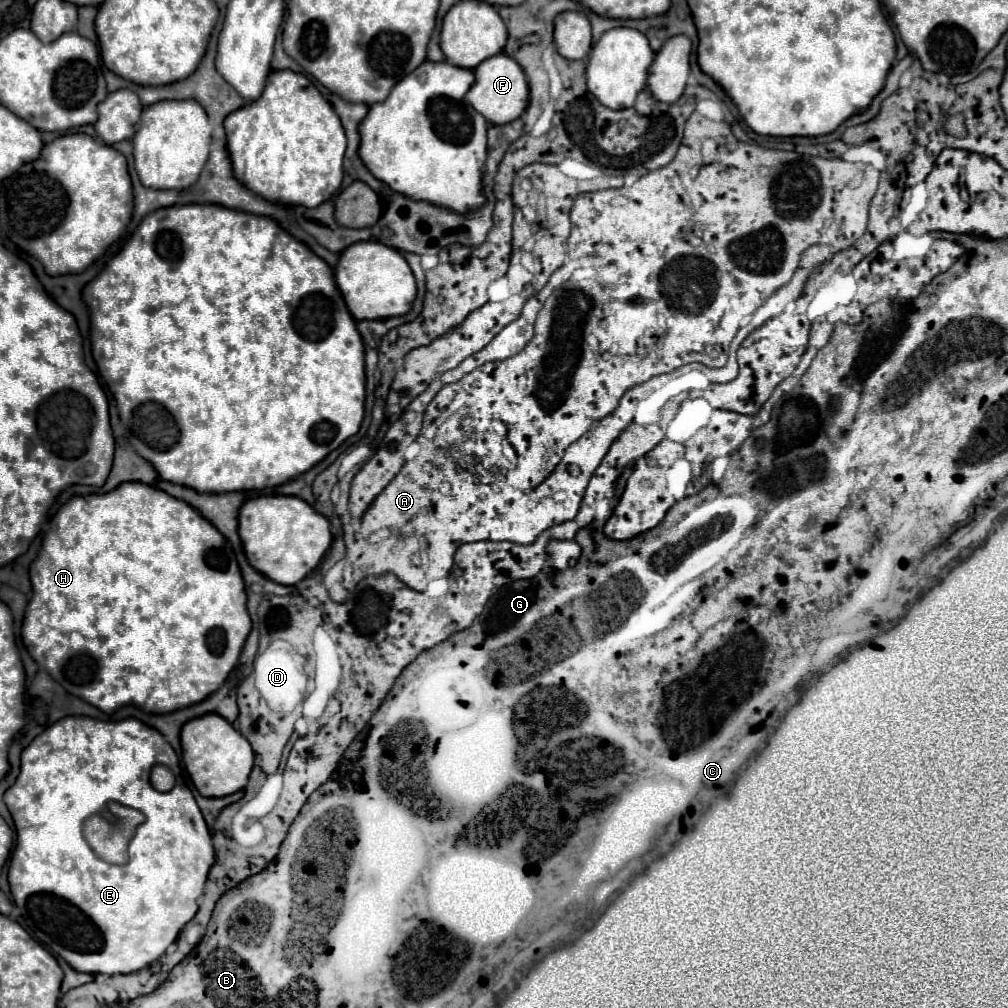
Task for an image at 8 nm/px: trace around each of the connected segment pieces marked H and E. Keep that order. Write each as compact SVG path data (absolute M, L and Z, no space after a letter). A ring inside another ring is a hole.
M125 482L121 486L117 486L115 490L107 492L107 494L89 494L89 496L75 496L71 498L67 504L58 510L53 516L50 522L50 530L44 536L42 546L38 557L33 564L33 570L31 570L31 586L33 586L33 598L29 600L27 604L27 610L25 610L25 620L23 620L23 630L21 630L21 636L23 636L23 644L27 646L29 654L33 656L33 660L45 668L67 692L83 698L85 702L97 706L99 710L111 714L115 708L119 706L125 706L125 704L135 704L147 712L153 712L153 714L165 714L165 712L173 712L177 708L185 708L185 706L191 706L191 704L197 704L201 702L203 698L207 698L209 694L213 694L223 682L225 682L234 666L238 665L239 656L241 654L243 644L245 644L245 638L251 630L251 618L247 614L247 608L245 608L245 586L243 586L243 578L241 578L241 572L239 572L239 566L235 568L235 554L233 554L233 548L229 546L227 538L209 522L209 520L203 520L203 516L199 516L199 512L195 512L195 508L191 508L185 500L177 500L173 496L169 496L167 492L159 490L159 488L151 488L149 484L139 484L139 482Z
M65 716L59 722L55 722L47 732L39 734L23 752L21 752L21 772L15 780L15 784L5 792L3 796L9 812L15 822L15 830L17 830L17 844L9 862L9 886L11 886L11 896L15 906L21 912L21 920L25 930L41 944L45 946L49 952L59 954L71 968L79 970L79 972L89 972L89 974L129 974L129 972L137 972L145 966L149 966L151 962L155 962L165 948L177 938L179 930L195 916L197 912L197 898L203 894L203 886L207 880L207 872L213 864L213 844L211 844L211 834L209 828L201 816L201 810L193 798L193 792L189 790L189 786L185 784L183 778L183 770L179 768L179 758L175 754L175 750L169 746L169 742L151 726L143 724L134 718L127 718L120 721L103 721L89 716ZM155 764L164 764L167 768L173 768L177 782L173 786L173 790L169 792L157 792L151 782L149 782L149 772ZM107 802L119 802L123 806L135 808L139 812L145 814L145 822L141 826L137 826L135 836L131 838L131 860L129 864L117 866L117 864L109 864L101 858L95 856L95 852L89 848L81 824L87 816L99 812L99 810L107 810L105 804Z

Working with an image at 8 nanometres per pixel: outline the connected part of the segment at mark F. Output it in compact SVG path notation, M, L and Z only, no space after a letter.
M499 52L499 54L491 56L491 60L483 60L483 64L479 64L479 68L475 68L473 72L475 72L475 84L467 92L465 100L479 114L483 114L487 122L509 124L523 114L523 110L527 108L527 102L529 102L529 88L527 88L527 80L525 80L521 66L511 56Z

